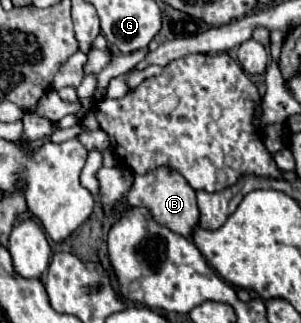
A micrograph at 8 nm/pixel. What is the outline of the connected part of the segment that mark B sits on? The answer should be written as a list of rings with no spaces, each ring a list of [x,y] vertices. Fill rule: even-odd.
[[[161,166],[161,170],[153,170],[153,174],[135,174],[133,178],[133,186],[129,188],[127,194],[127,202],[131,206],[145,206],[151,210],[153,218],[171,228],[173,232],[189,238],[193,226],[199,222],[199,208],[197,208],[197,200],[195,200],[195,190],[189,186],[189,182],[185,182],[185,178],[181,178],[181,174],[173,174],[173,170],[165,170],[165,166]]]

